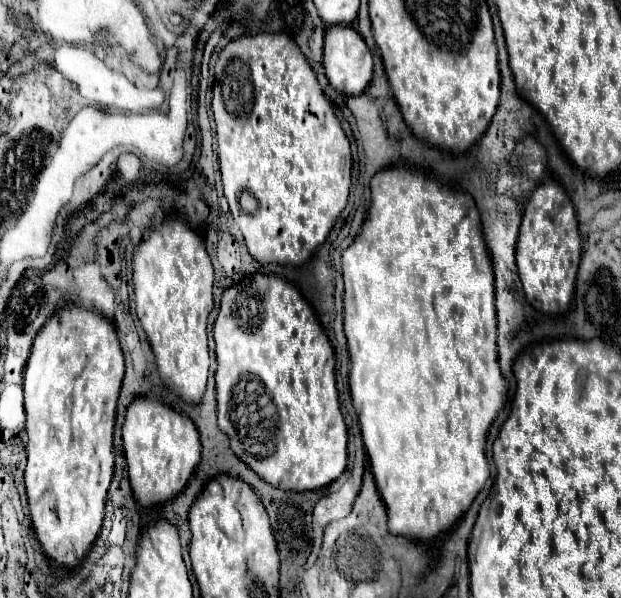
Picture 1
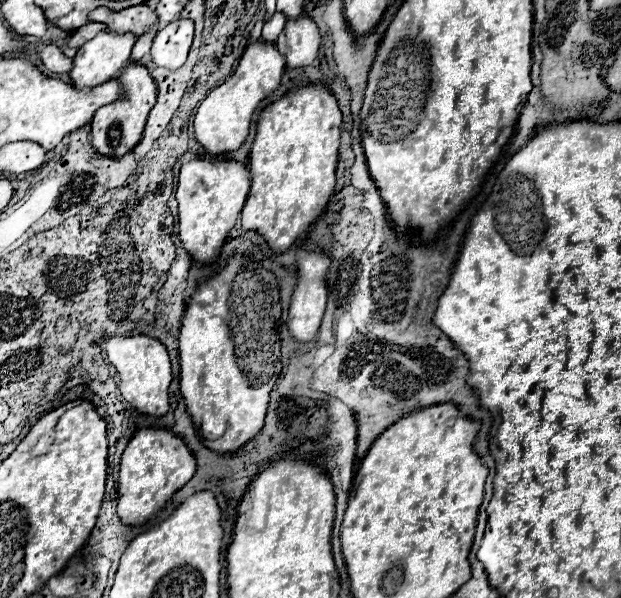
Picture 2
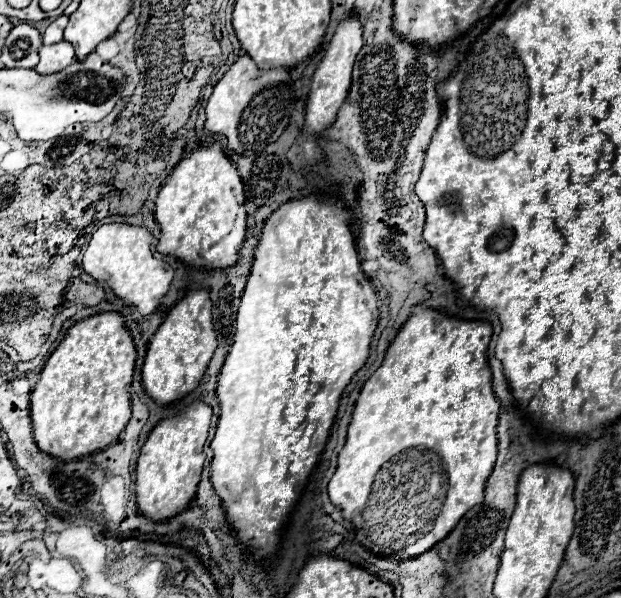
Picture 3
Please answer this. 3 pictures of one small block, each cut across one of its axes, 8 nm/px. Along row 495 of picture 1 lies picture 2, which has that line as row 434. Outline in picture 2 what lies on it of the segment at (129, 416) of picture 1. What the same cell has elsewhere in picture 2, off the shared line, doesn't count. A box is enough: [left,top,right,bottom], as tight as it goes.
[118,428,196,524]

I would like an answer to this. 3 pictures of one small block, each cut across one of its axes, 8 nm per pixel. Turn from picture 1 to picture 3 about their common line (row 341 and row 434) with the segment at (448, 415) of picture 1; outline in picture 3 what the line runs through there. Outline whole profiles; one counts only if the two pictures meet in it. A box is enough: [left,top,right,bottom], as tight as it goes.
[328,304,500,560]

